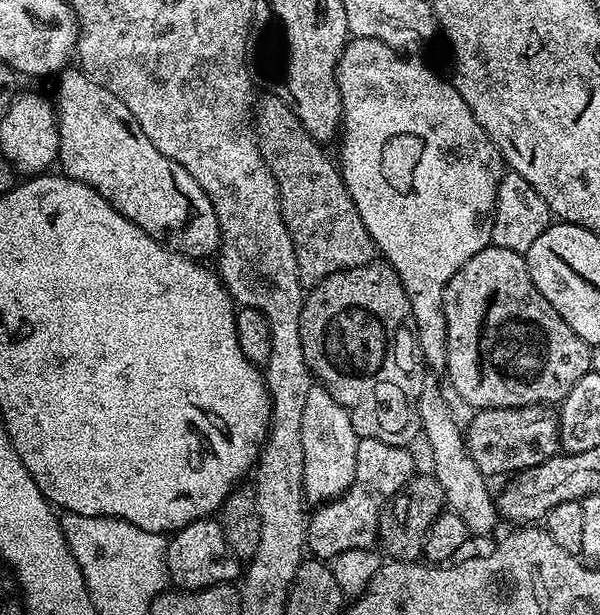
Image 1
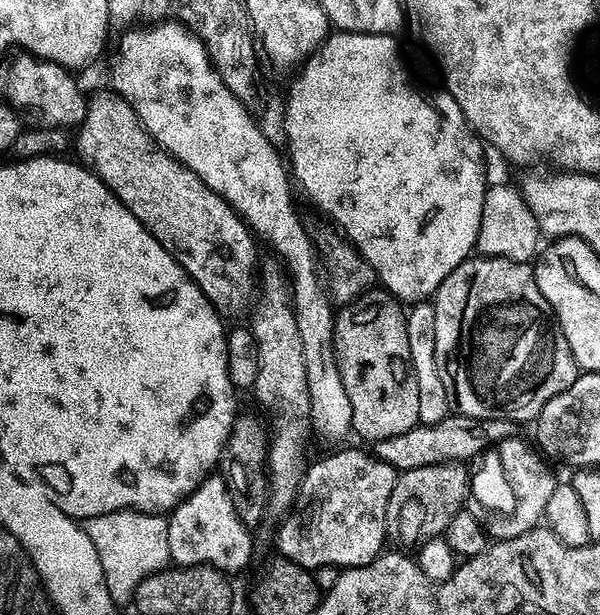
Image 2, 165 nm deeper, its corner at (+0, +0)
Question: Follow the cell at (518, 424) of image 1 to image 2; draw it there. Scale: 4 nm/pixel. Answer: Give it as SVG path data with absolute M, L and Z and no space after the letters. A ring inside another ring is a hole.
M449 414L433 425L419 423L406 430L406 434L397 434L395 438L375 441L374 455L377 460L396 468L397 473L418 470L418 466L445 464L448 460L472 462L489 446L495 446L513 435L513 421L475 420L459 414Z

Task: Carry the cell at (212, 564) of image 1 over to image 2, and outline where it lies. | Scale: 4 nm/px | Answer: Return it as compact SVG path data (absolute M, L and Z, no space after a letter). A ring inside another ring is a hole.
M209 474L204 481L199 484L188 497L186 497L181 504L172 509L170 515L167 517L168 521L168 541L170 542L170 554L172 555L171 563L176 566L187 566L189 564L209 564L211 568L219 568L225 574L233 574L232 572L240 572L252 560L252 536L250 533L249 525L244 524L242 518L238 514L238 510L232 501L232 491L228 488L228 481L220 474Z

